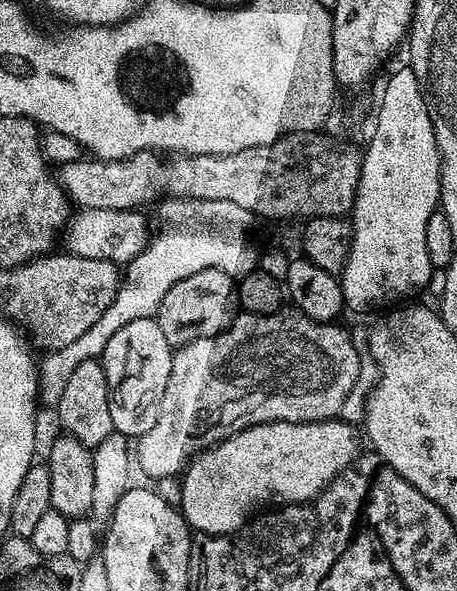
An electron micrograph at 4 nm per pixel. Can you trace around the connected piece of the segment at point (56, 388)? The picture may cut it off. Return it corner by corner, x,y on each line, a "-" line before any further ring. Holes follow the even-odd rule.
169,197
158,202
159,221
163,230
152,236
140,253
128,261
122,274
119,290
109,307
105,307
101,319
93,323
77,343
50,350
44,361
37,365
39,374
38,400
51,407
58,406
65,392
65,383
74,369
85,363
85,359
102,358
105,343
133,319
155,317
161,307
161,299
169,292
173,283
197,275
197,271
220,269
225,275
236,279
256,272
257,266
265,275
273,275
280,283
286,282
289,263
292,258
283,249
267,249
260,255
253,242
247,238
247,224
253,221
252,214
246,213
237,203
228,201
202,201
189,197
-
259,261
259,265
257,264

